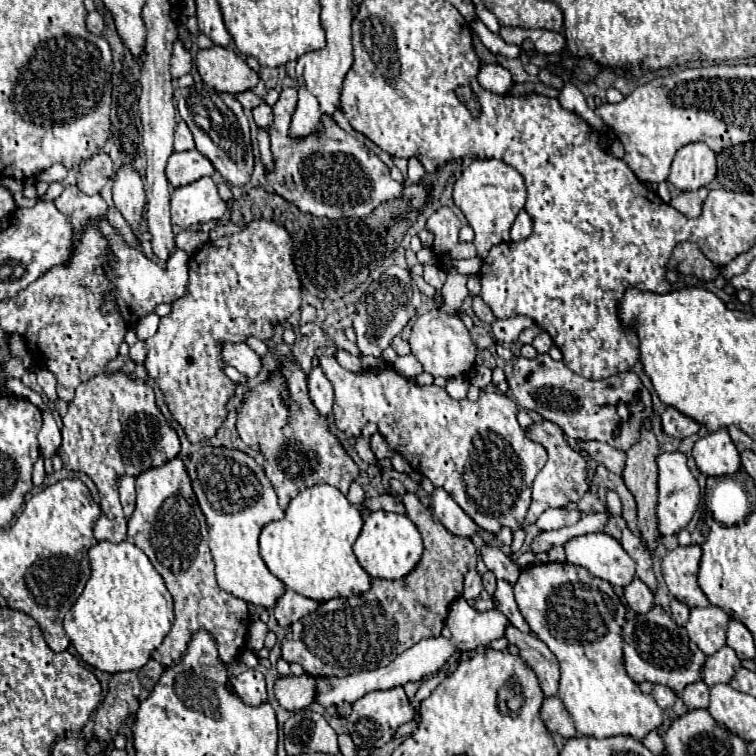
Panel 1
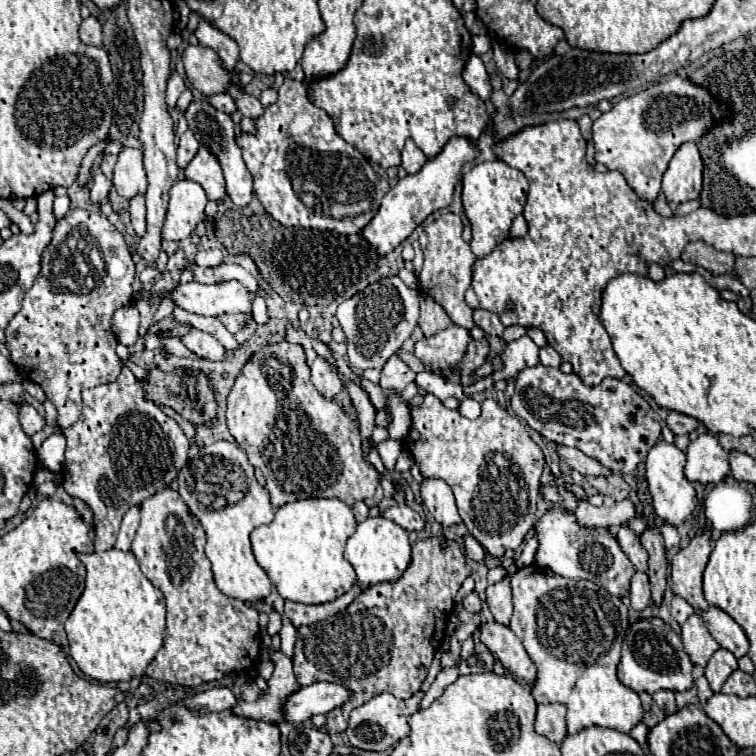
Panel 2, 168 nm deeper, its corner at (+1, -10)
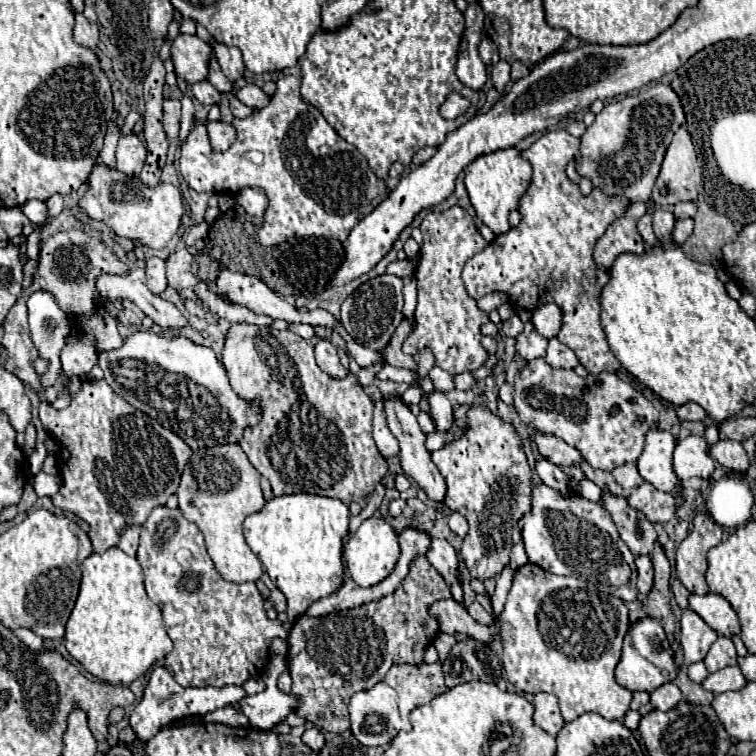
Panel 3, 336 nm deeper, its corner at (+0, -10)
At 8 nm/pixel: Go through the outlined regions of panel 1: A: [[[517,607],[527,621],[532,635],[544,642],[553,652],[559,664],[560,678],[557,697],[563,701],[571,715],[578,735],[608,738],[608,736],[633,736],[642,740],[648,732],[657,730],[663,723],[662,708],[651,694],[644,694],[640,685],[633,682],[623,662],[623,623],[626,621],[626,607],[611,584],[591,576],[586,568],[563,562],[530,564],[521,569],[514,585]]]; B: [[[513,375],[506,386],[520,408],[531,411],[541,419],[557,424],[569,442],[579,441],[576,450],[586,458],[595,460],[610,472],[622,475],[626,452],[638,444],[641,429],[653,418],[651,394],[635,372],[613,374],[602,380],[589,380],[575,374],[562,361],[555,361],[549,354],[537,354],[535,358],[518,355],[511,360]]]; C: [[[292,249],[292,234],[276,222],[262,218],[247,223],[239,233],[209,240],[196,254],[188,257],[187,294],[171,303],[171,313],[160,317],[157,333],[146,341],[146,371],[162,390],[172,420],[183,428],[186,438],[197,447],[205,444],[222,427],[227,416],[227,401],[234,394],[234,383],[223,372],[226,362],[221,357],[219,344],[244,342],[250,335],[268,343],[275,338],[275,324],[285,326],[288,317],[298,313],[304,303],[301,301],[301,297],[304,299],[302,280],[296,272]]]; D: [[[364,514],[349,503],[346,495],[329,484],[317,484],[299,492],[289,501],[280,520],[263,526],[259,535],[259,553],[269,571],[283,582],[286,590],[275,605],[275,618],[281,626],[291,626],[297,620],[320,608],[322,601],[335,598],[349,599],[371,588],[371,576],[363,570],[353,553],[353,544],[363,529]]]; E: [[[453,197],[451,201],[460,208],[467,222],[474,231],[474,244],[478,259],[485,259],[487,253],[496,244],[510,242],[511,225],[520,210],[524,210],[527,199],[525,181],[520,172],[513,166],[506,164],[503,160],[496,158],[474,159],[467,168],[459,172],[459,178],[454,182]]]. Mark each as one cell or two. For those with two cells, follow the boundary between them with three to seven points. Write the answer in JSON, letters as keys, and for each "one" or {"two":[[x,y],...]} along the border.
{"A":"one","B":{"two":[[579,441],[586,439],[603,441],[625,453]]},"C":"one","D":{"two":[[286,589],[292,589],[302,595],[321,601]]},"E":"one"}

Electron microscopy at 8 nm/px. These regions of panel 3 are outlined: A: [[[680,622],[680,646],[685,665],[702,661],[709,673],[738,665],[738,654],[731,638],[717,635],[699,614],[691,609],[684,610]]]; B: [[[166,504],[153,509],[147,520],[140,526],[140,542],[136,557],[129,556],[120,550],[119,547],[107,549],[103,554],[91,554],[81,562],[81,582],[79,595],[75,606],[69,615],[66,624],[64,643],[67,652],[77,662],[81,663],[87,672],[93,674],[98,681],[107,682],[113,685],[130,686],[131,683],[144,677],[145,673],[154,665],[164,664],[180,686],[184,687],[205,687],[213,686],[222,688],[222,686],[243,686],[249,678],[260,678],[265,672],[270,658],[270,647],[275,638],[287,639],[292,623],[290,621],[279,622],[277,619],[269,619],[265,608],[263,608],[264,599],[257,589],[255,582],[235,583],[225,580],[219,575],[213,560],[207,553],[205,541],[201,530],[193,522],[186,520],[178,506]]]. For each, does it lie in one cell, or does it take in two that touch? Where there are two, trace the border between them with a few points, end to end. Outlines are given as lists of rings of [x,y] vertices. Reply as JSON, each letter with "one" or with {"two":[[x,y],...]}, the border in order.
{"A":{"two":[[718,635],[710,645],[702,661]]},"B":{"two":[[136,557],[143,572],[146,593],[160,610],[166,634],[172,642],[163,663]]}}

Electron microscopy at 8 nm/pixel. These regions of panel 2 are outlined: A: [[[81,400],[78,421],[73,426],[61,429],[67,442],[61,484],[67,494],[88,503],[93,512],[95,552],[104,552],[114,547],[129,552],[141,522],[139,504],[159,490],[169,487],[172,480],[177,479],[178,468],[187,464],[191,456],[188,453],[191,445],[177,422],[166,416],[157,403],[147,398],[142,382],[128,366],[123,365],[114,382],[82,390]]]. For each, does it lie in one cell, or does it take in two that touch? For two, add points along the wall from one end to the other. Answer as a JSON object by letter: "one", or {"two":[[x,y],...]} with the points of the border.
{"A":{"two":[[138,505],[133,504],[122,515],[115,546]]}}

